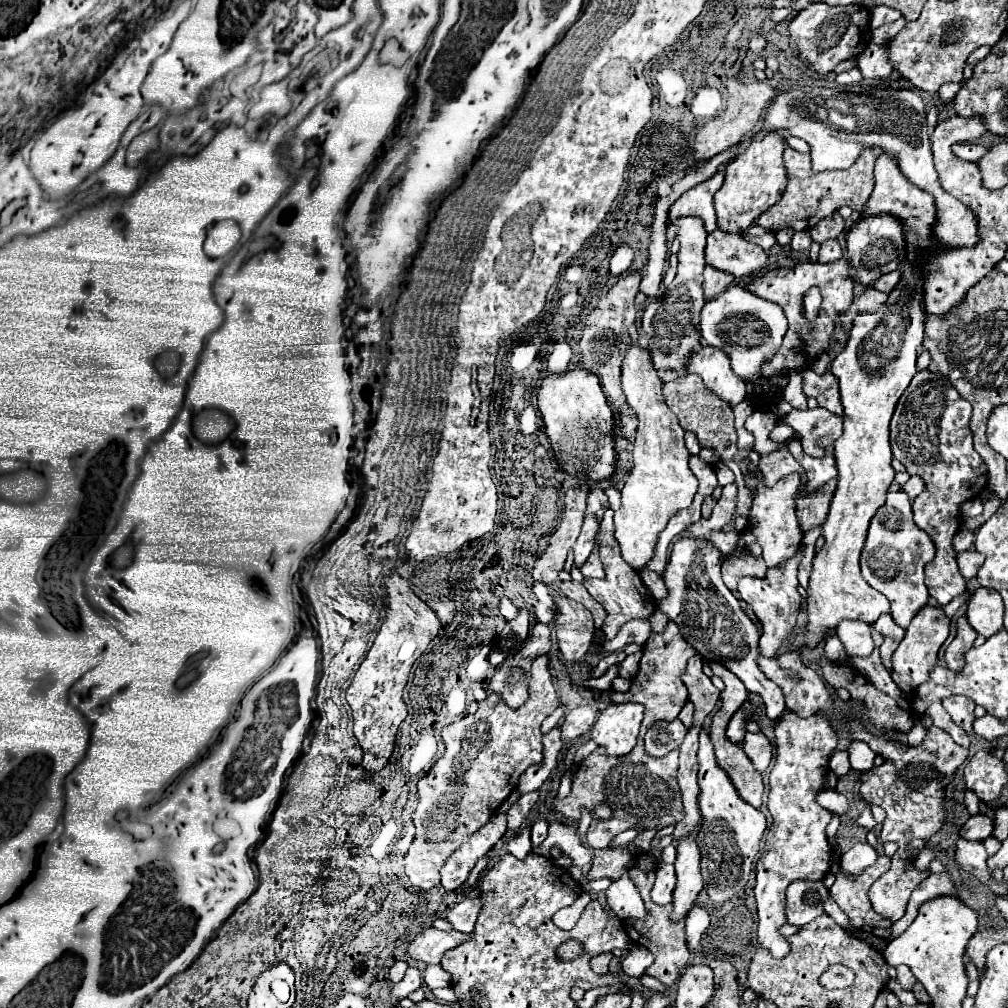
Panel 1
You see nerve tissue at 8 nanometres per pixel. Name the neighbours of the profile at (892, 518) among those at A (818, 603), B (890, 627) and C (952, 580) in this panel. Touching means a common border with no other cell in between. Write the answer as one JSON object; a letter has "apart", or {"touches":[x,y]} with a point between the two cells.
{"A":{"touches":[863,547]},"B":{"touches":[897,623]},"C":{"touches":[930,560]}}

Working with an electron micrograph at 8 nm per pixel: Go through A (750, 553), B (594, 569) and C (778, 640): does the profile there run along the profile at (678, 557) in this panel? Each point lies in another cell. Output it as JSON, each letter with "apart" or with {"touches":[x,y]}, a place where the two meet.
{"A":{"touches":[723,579]},"B":"apart","C":{"touches":[759,638]}}

